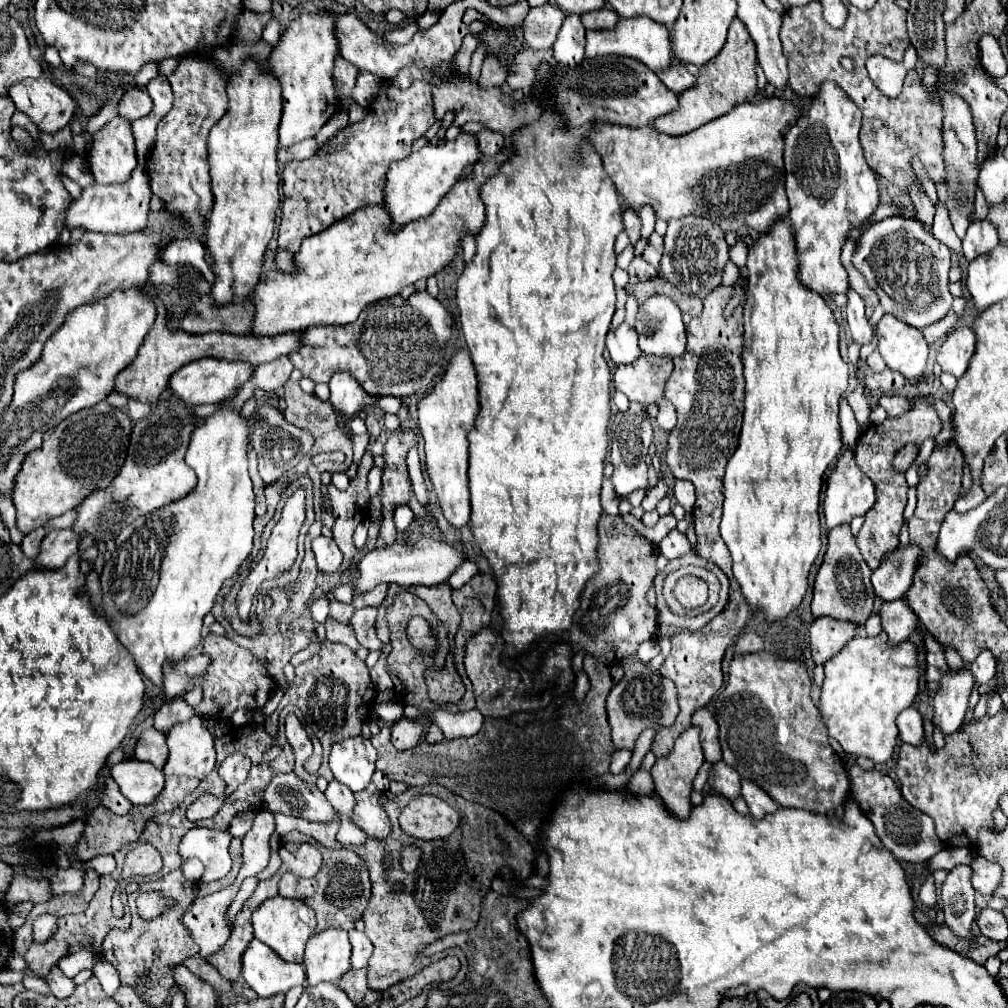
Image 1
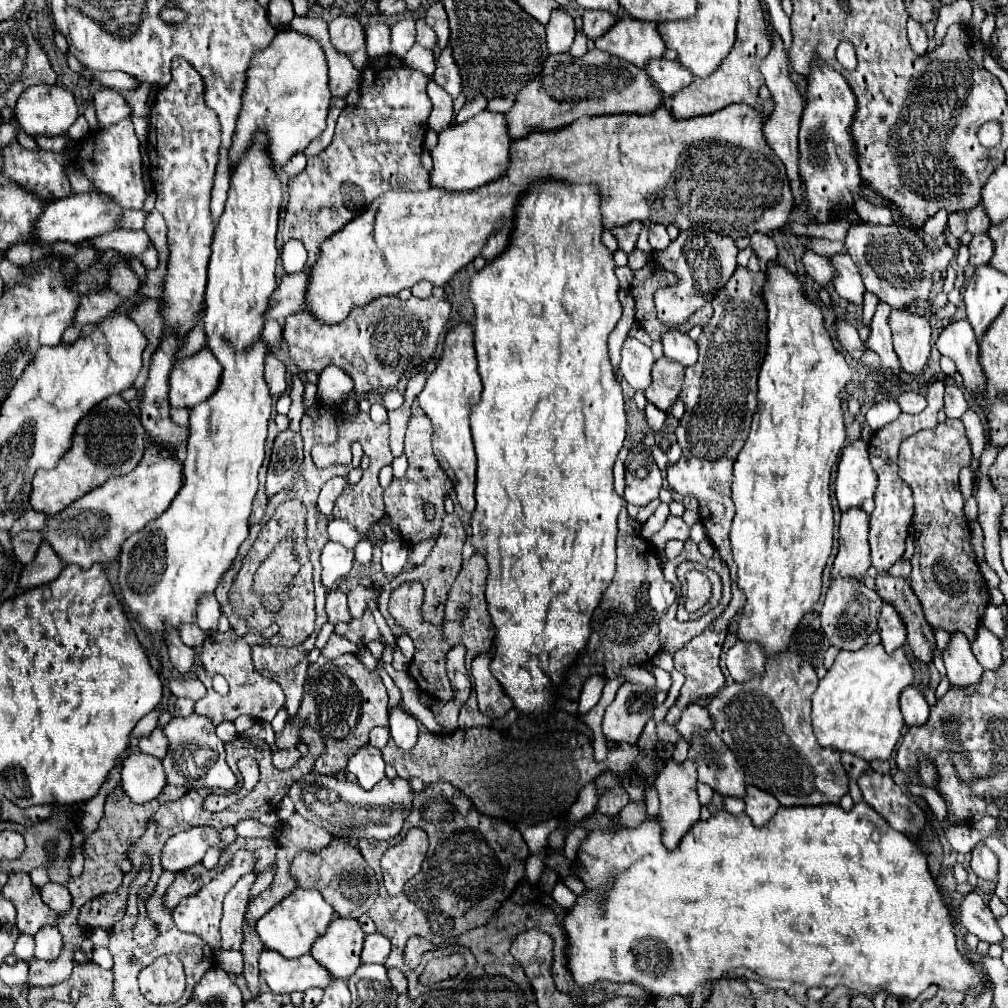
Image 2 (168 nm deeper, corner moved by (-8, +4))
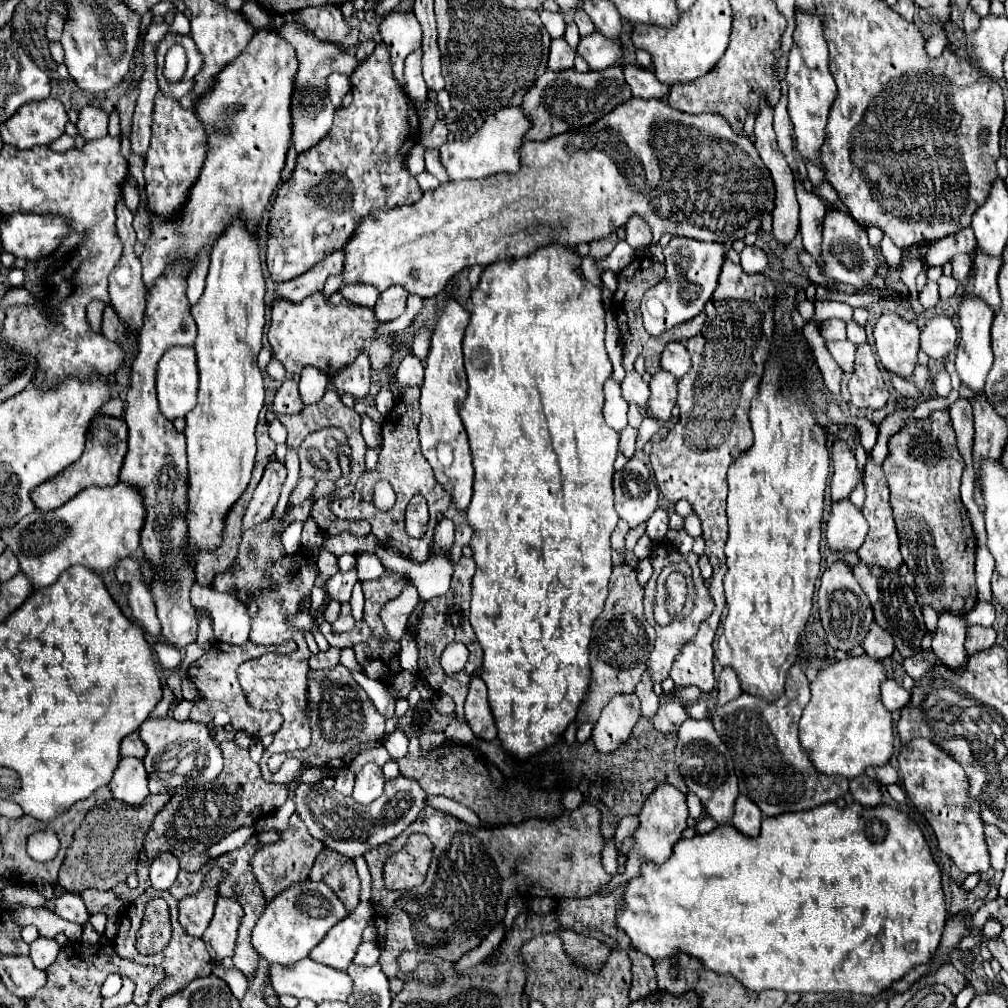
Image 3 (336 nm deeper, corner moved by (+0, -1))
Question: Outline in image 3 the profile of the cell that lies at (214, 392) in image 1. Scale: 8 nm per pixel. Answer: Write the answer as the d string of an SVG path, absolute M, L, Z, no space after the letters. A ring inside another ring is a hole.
M170 347L156 367L156 391L160 413L174 421L176 417L186 417L196 405L196 391L198 391L198 367L196 367L196 353L192 347Z

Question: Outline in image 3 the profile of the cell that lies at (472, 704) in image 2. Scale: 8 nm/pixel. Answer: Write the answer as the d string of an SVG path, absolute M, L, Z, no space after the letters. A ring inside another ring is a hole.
M460 557L460 561L456 563L456 569L454 569L454 575L452 575L450 591L442 597L432 599L430 603L426 603L426 609L422 613L422 621L420 621L420 627L418 627L418 635L416 635L416 643L418 643L418 649L420 649L420 673L432 685L432 689L436 693L446 693L456 701L456 717L464 717L464 699L466 699L466 693L468 693L470 679L472 679L474 671L480 669L480 665L482 665L482 647L478 645L476 637L472 633L472 627L468 623L470 583L472 583L474 571L476 571L474 561L468 559L468 557ZM452 641L462 641L470 651L470 659L468 659L466 667L462 669L462 673L456 673L454 677L448 677L440 669L440 655L442 655L444 647Z

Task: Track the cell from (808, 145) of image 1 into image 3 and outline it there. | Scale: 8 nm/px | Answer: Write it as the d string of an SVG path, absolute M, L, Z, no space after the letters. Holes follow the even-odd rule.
M796 11L796 31L794 45L788 53L786 83L788 83L788 113L794 123L796 149L804 159L818 165L818 151L824 143L824 129L832 101L836 99L836 83L828 69L828 45L822 35L822 21L814 13Z

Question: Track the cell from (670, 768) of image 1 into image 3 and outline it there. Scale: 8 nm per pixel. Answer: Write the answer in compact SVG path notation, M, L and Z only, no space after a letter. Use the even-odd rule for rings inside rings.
M662 785L656 787L644 801L642 811L638 813L638 829L634 829L632 839L634 845L628 853L628 861L626 861L626 871L622 875L614 875L608 885L602 887L599 893L611 893L620 885L625 885L630 879L640 877L640 865L646 861L652 863L664 863L670 855L672 855L672 847L674 843L682 837L682 831L686 829L686 819L688 819L688 807L686 807L686 795L680 793L676 787L672 785Z

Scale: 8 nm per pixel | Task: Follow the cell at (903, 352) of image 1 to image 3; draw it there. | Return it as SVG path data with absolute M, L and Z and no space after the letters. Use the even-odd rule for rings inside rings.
M896 313L882 315L874 327L874 345L880 363L888 371L910 377L920 351L920 329Z

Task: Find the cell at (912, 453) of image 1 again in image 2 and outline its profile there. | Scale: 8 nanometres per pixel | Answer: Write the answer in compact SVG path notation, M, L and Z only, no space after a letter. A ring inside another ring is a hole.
M946 420L944 424L938 424L932 430L922 430L900 444L898 474L914 492L914 522L912 524L914 524L916 548L910 560L912 562L910 584L922 604L928 624L934 630L946 630L950 634L962 632L970 642L974 642L974 636L978 634L978 628L980 628L980 618L984 616L986 606L990 602L990 594L970 546L970 528L962 512L964 498L958 486L958 472L970 462L972 462L972 450L970 450L970 440L964 432L962 420Z

